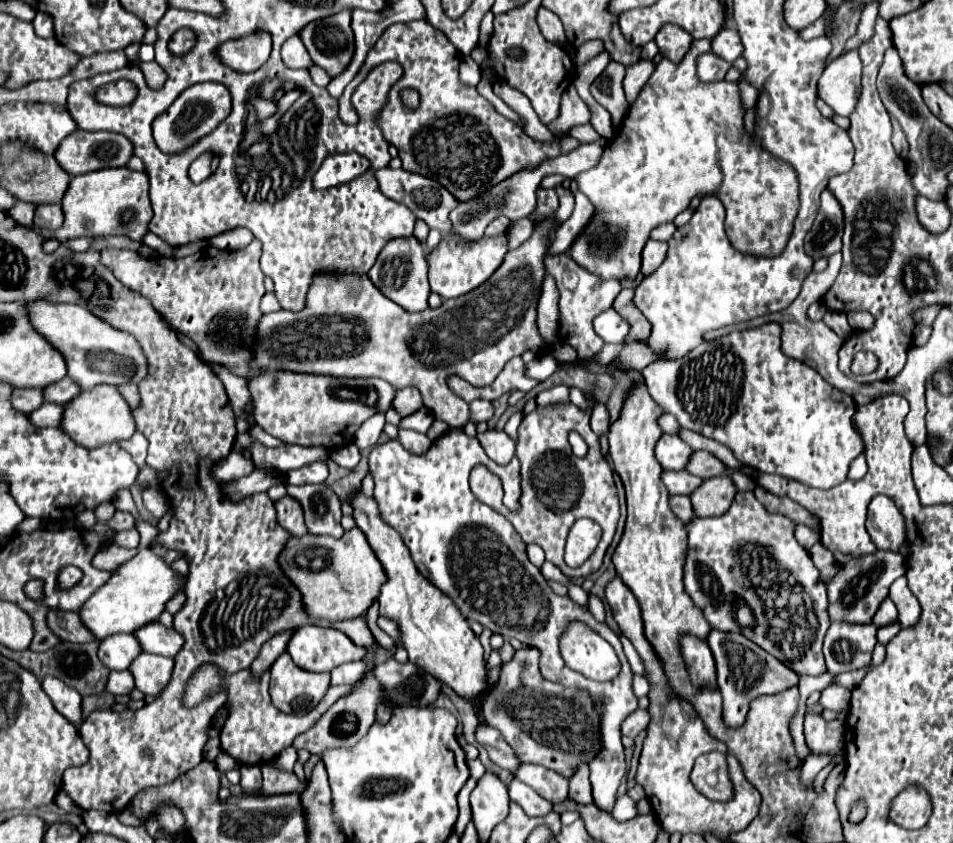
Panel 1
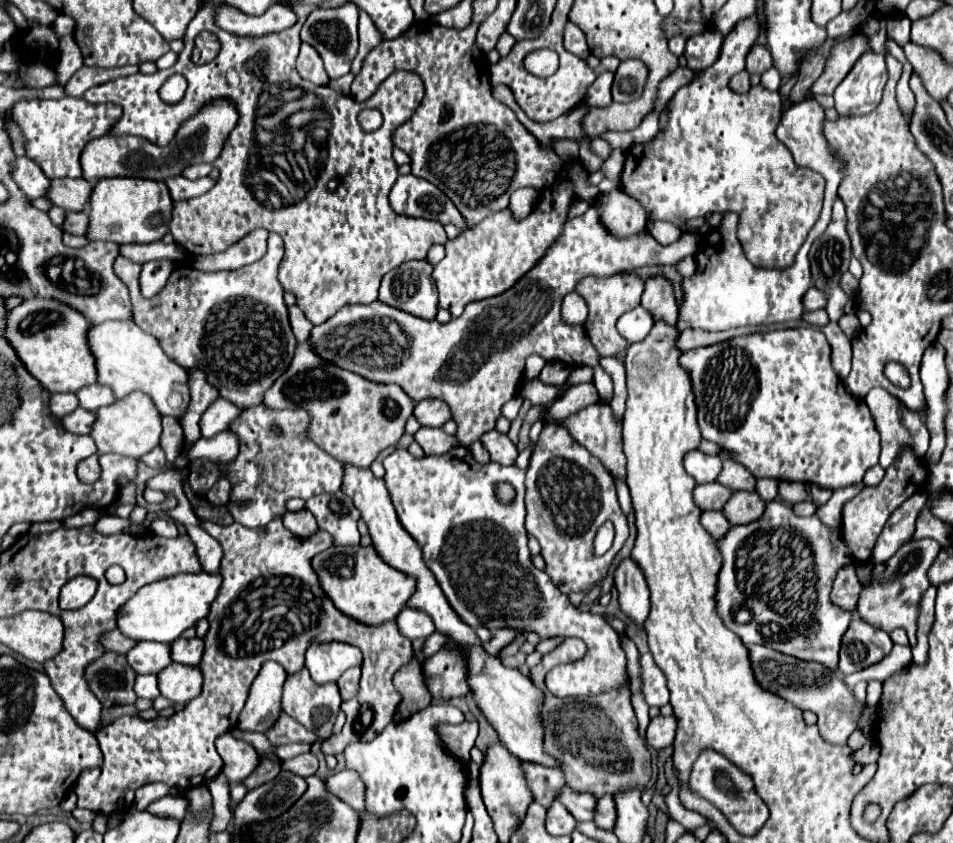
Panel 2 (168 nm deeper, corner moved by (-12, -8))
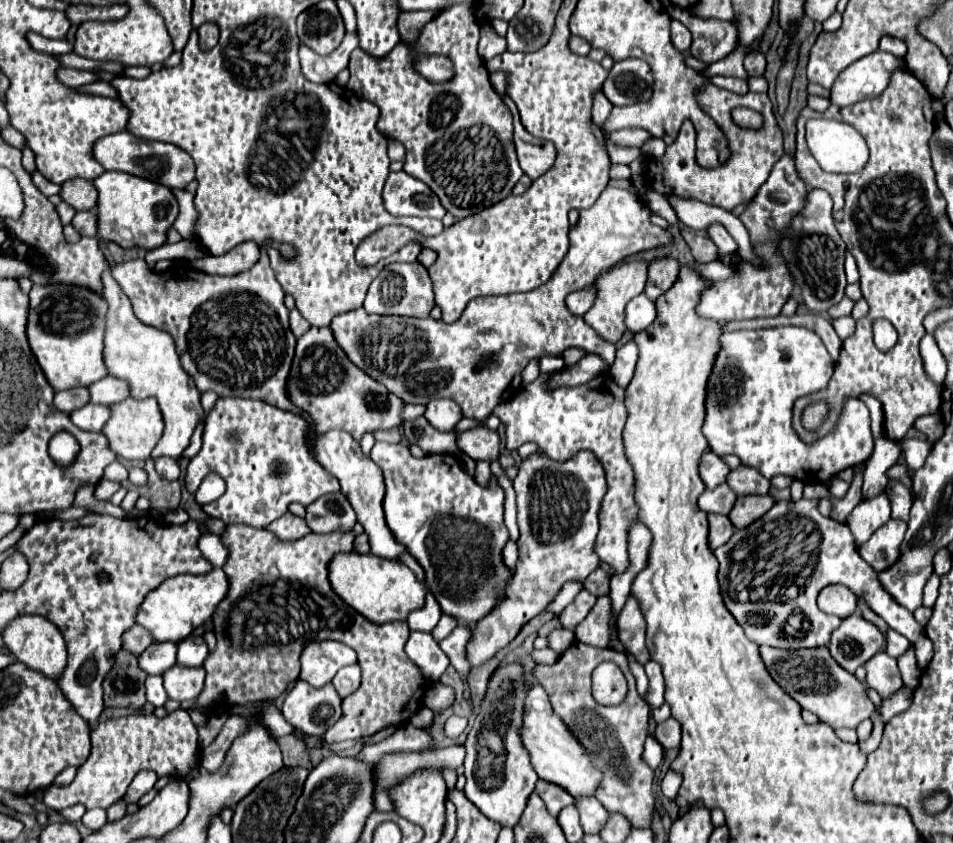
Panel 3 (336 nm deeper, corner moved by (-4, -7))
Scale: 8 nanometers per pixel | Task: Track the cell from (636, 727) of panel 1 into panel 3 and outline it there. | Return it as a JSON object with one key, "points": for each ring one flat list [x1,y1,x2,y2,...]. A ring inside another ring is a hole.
{"points":[[674,717,658,723,658,727,656,727,656,739,666,749,680,747,680,741,682,741,682,727,680,727,680,723]]}

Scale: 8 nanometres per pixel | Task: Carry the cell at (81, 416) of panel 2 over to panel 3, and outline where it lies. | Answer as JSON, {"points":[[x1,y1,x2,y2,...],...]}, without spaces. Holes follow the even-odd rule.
{"points":[[88,403,88,407,82,407,80,411,70,413,76,427,84,431,102,431,106,421,110,419,110,407,102,407,96,403]]}

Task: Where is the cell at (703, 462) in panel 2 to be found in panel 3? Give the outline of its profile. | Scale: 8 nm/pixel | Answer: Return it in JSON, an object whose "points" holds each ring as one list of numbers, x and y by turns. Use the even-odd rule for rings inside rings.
{"points":[[712,451,704,453,704,459,700,463,700,475,702,475,708,489,714,489,720,483,724,483,728,473,730,473,730,467,722,461,722,457,714,455]]}

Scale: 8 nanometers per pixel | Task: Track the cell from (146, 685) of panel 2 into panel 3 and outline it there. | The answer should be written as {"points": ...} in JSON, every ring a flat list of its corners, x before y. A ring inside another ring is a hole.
{"points":[[160,675,146,679,146,697,154,707,162,707,168,701,168,693,166,693,166,689,162,685]]}

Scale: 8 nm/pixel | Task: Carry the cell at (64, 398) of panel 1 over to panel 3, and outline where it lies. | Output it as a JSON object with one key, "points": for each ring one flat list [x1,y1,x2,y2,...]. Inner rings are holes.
{"points":[[108,375,100,381,96,381,94,385,90,385,90,391,92,391,92,403,114,405,114,403,120,403,128,397,130,387,126,381]]}

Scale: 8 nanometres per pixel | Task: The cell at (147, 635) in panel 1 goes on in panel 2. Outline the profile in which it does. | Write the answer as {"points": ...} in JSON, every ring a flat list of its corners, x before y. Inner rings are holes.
{"points":[[178,638,170,644,170,648,172,648,174,662,186,664,186,666,198,666,204,652,204,642,200,638,192,638,192,640]]}

